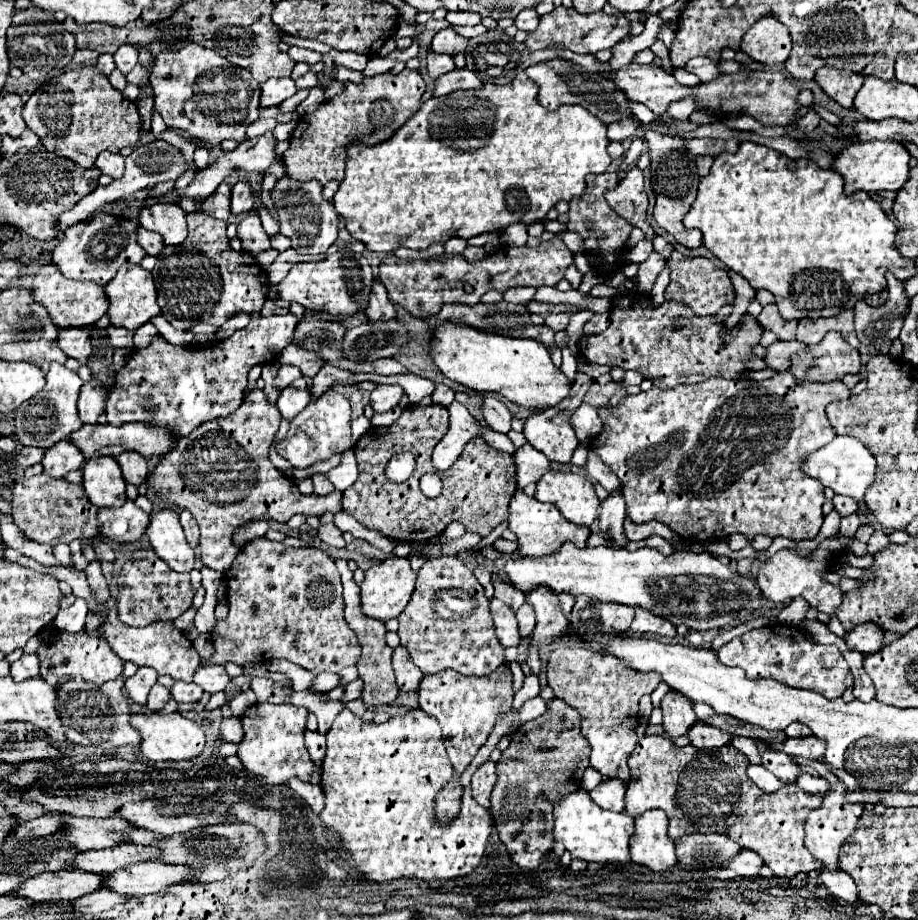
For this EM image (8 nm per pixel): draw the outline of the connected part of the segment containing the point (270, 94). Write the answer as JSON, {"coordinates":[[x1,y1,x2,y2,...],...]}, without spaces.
{"coordinates":[[269,79,261,85,261,107,277,107,281,101,295,95,293,79]]}

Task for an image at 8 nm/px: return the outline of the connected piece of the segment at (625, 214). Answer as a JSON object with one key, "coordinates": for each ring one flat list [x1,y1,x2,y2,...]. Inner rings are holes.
{"coordinates":[[631,169,619,181,617,189,605,193,605,199,625,221,639,227,645,233,645,239,655,239,655,231,647,221,647,193,643,191,643,173,639,169]]}

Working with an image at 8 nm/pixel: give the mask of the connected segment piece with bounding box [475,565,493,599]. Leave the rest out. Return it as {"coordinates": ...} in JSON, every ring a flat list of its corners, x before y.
{"coordinates":[[477,567,475,569,475,577,479,579,479,583,483,585,483,589,485,589,485,595,487,595,487,599,493,599,493,583,491,583,491,573,485,569,485,567]]}

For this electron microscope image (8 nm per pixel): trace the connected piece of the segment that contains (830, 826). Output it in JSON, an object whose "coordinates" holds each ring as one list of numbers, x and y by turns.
{"coordinates":[[837,783,835,787,831,787,825,793,821,807,817,811,811,811,807,821,805,821,805,845,807,845,809,853,825,865,835,865,837,867,839,849,845,843,845,839,855,831,857,819,861,817,863,809,865,809,863,803,851,803,851,801,845,799,845,795,847,795,847,787,843,783]]}

